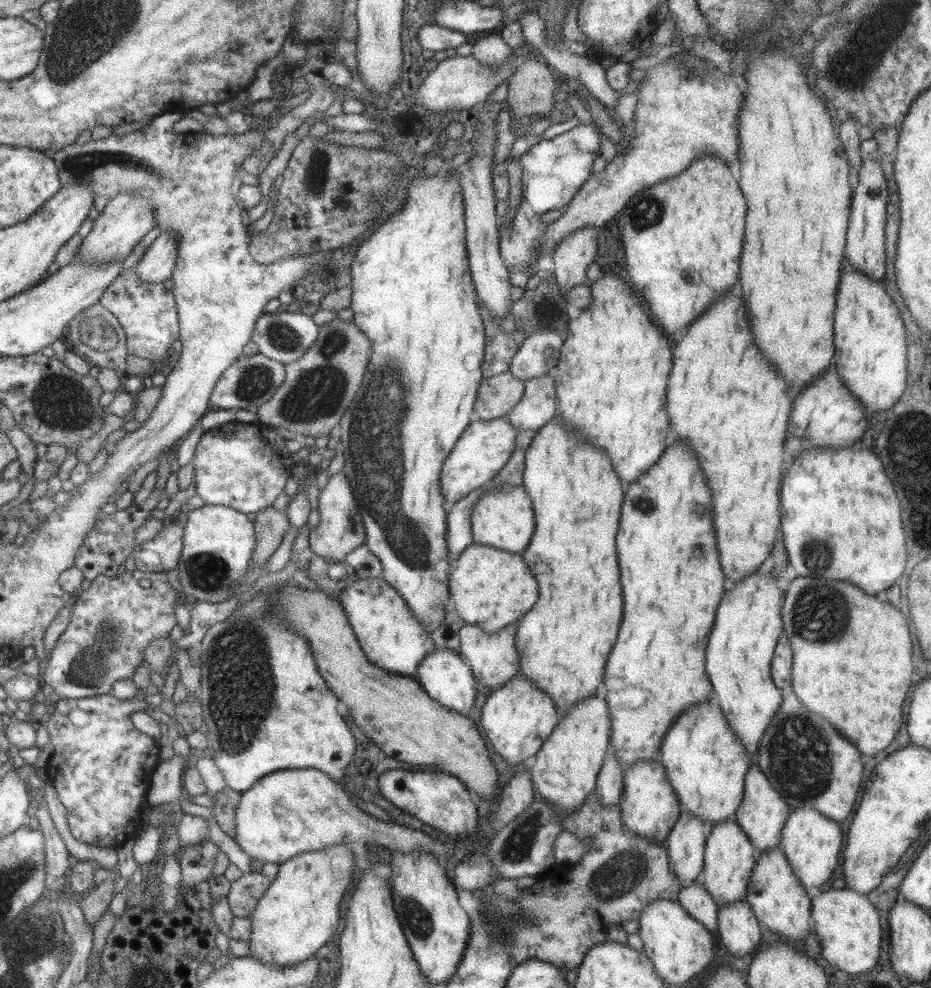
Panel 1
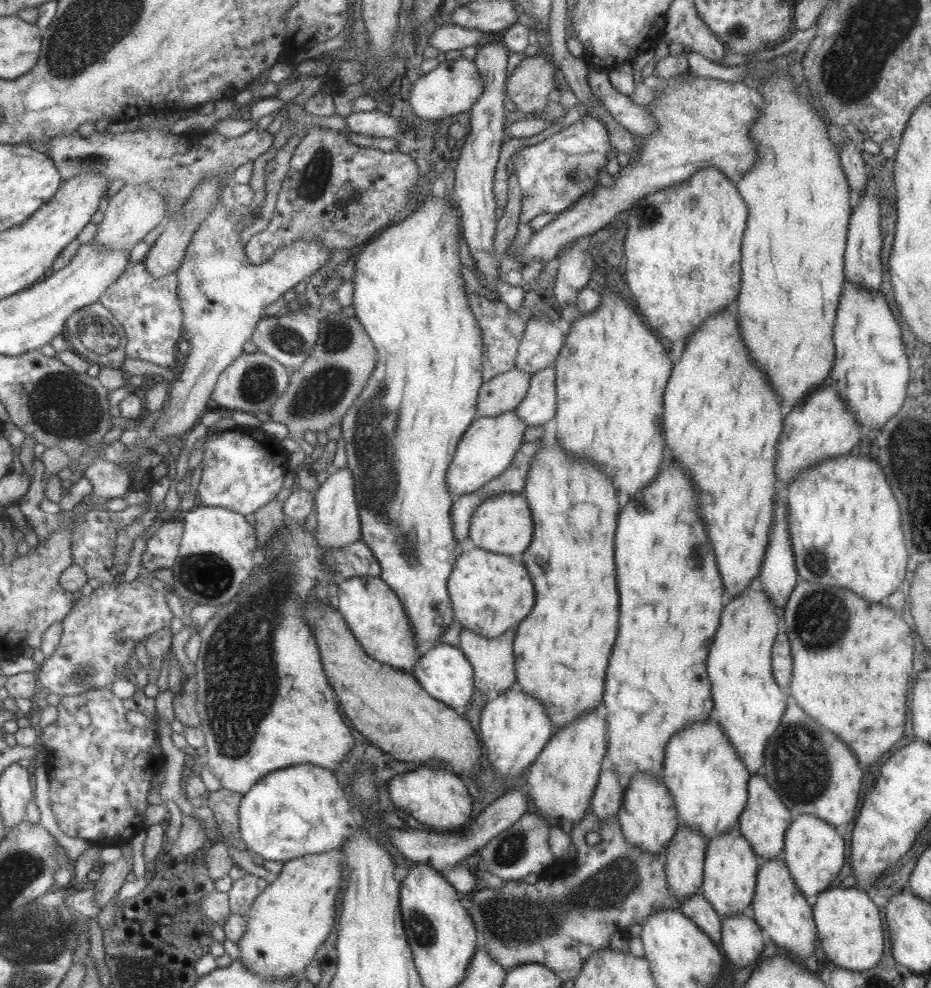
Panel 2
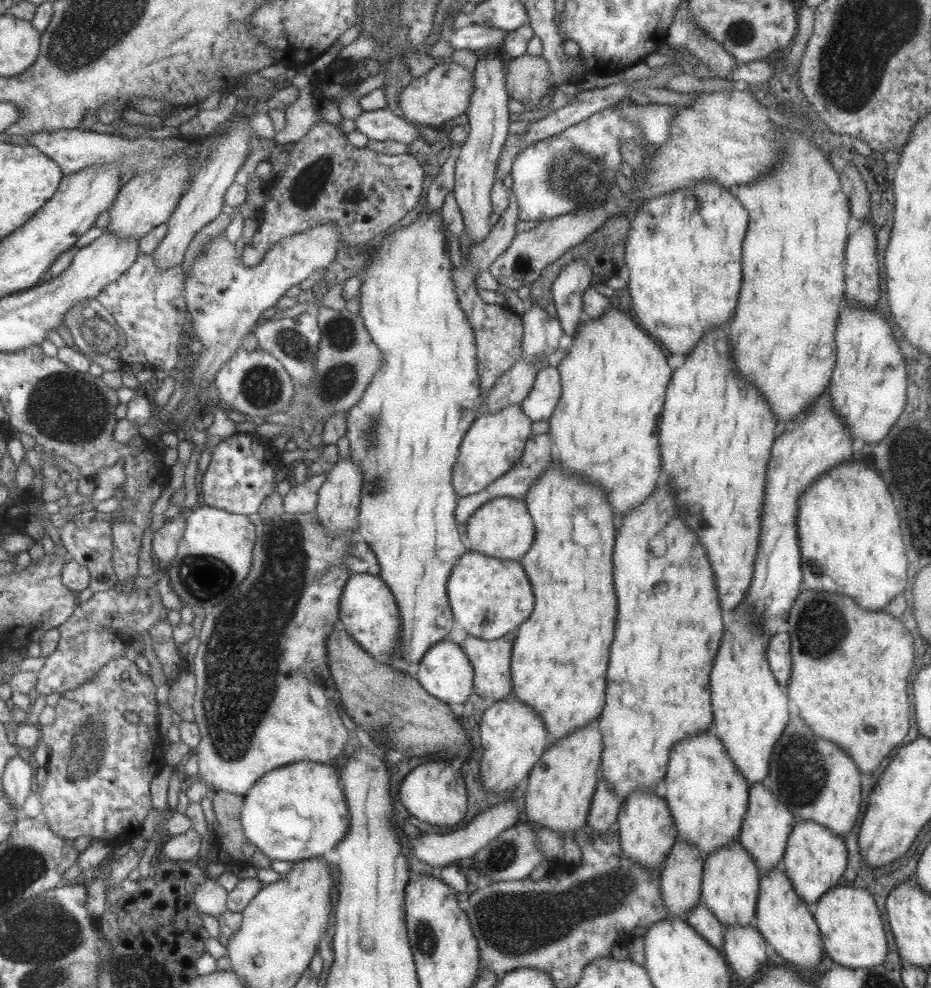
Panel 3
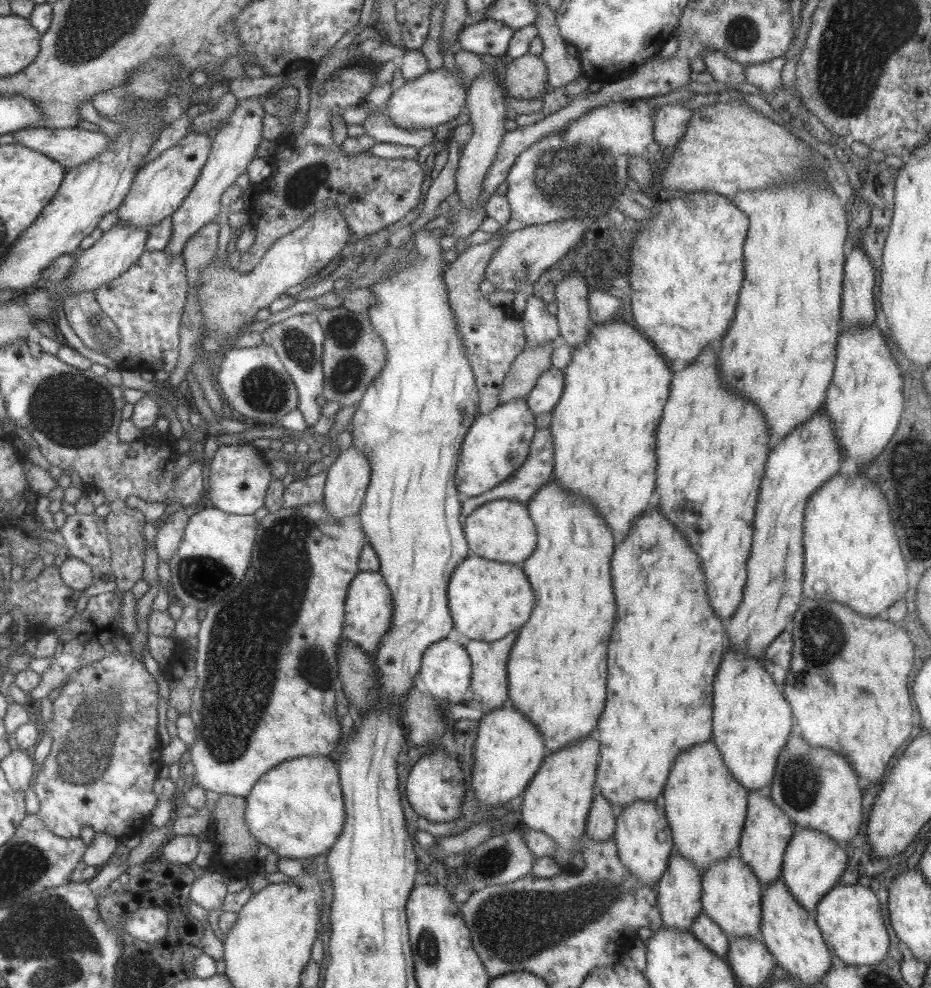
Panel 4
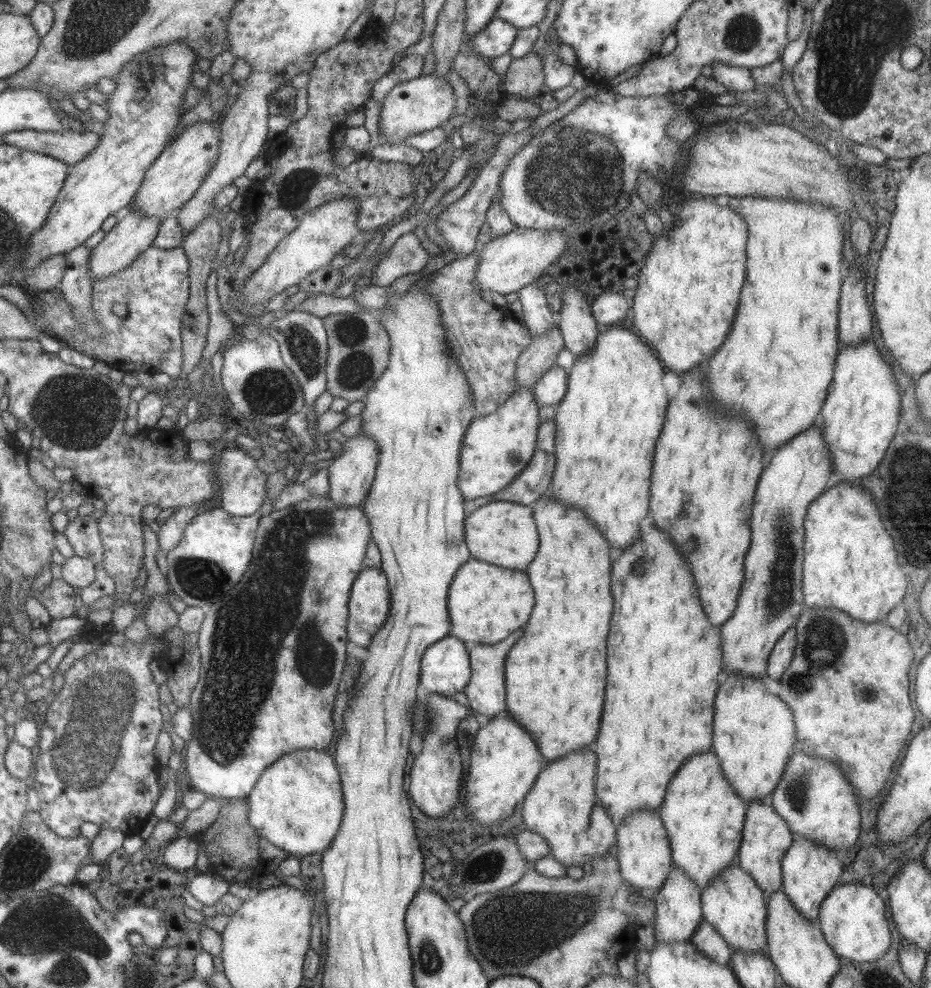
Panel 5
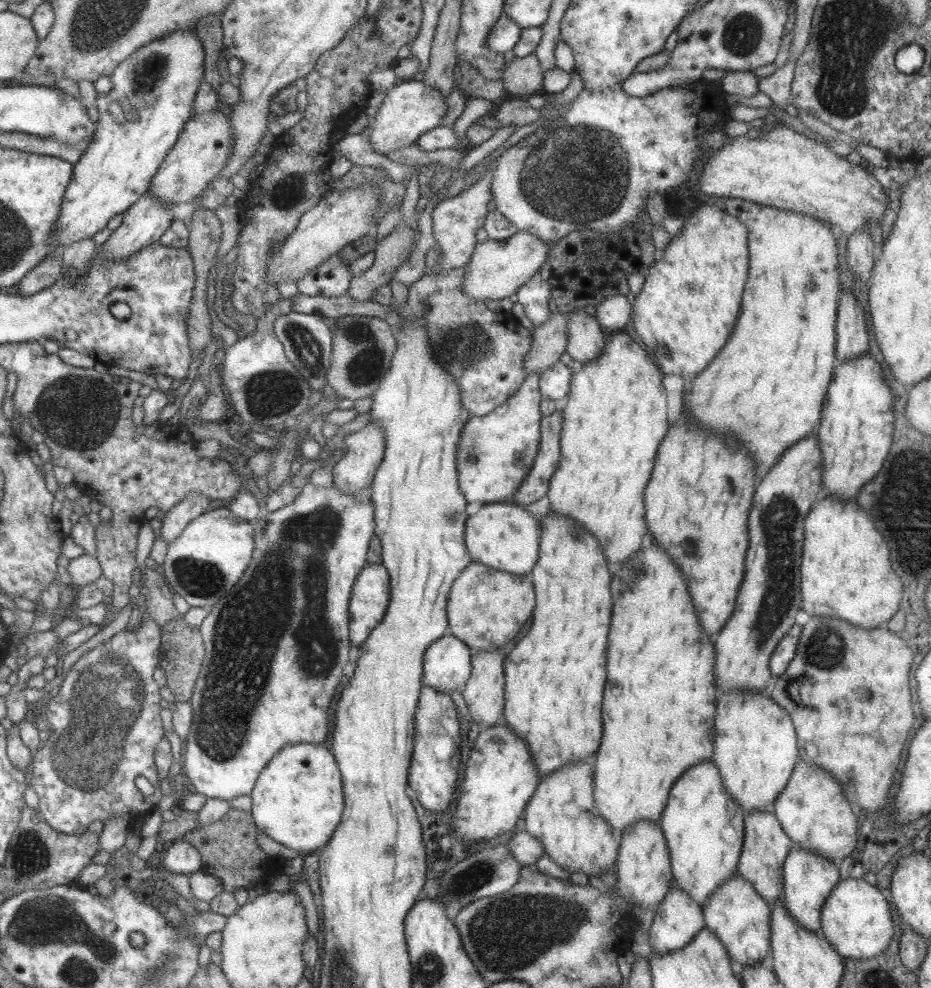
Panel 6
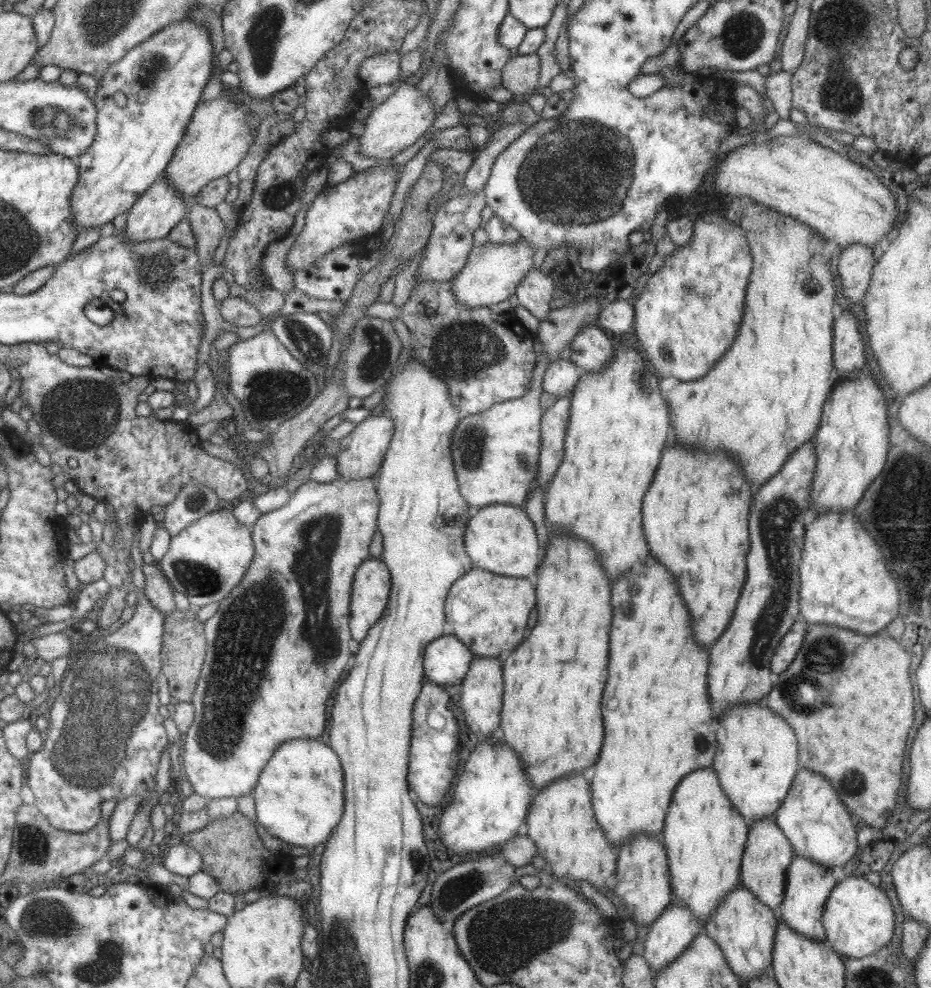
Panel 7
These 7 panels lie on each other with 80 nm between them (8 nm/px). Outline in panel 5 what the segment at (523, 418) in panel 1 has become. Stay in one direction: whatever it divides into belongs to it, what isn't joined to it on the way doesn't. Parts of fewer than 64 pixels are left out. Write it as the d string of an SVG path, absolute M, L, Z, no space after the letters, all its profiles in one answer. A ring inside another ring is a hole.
M555 364L541 375L532 386L537 406L556 406L564 398L567 384L565 372L565 369Z

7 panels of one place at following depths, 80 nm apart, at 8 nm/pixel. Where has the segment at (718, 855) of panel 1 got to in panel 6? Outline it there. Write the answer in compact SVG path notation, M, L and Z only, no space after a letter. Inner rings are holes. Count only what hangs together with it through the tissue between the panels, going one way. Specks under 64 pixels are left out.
M738 873L707 895L702 906L704 926L722 943L735 970L737 966L761 963L770 948L770 909L764 898Z

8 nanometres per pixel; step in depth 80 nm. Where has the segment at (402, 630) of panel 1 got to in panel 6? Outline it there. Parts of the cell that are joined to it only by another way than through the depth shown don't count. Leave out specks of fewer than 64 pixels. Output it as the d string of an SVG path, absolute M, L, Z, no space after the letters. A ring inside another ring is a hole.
M367 562L355 577L348 603L348 636L351 645L361 646L381 622L390 596L389 575L382 563Z

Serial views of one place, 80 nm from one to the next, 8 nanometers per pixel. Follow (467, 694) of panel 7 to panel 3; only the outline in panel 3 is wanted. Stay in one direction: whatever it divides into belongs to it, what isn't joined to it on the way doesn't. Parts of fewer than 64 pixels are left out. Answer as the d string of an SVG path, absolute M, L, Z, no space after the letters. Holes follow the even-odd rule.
M509 630L507 634L496 640L481 640L473 636L465 636L458 643L473 668L472 687L473 694L477 694L487 703L503 700L512 690L512 680L509 664L511 661L511 649L516 638L516 630Z

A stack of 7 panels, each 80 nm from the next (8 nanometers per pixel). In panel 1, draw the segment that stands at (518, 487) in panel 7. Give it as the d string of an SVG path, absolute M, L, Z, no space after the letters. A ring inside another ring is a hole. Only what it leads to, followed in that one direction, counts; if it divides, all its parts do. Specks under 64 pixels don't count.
M505 415L485 421L473 418L447 453L440 468L439 490L447 506L487 484L502 469L514 451L514 438L517 433Z

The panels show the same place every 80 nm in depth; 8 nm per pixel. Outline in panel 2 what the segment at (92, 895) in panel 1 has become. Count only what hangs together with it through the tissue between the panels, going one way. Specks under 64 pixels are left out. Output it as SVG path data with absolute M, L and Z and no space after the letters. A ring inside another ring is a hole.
M121 856L112 863L99 865L101 876L95 881L93 888L93 902L99 910L117 894L125 881L126 874L131 871L131 863L131 859L126 861Z

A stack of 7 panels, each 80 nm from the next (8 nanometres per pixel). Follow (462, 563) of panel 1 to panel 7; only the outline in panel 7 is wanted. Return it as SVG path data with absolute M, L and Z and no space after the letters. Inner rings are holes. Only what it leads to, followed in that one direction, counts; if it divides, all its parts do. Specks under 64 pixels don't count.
M472 566L449 587L444 602L445 625L473 656L503 658L523 640L527 614L535 606L532 578L508 577Z

